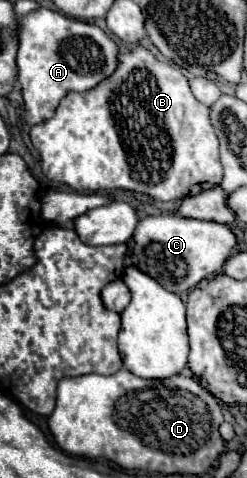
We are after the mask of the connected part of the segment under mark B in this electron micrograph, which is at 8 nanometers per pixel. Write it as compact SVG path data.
M141 47L121 53L117 71L95 89L67 93L49 121L31 127L31 143L41 153L41 167L49 179L87 193L127 189L151 195L157 201L173 201L213 189L223 179L219 141L215 129L211 129L209 109L193 97L179 67L157 61Z

